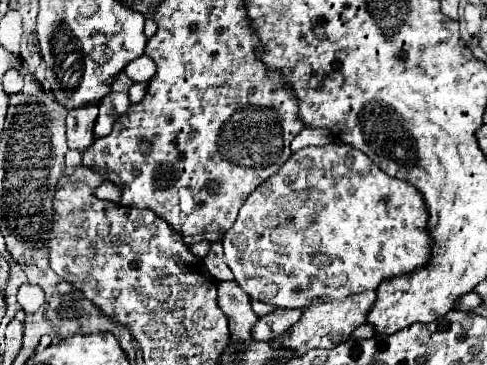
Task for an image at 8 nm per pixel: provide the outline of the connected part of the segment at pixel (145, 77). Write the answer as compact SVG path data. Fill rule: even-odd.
M141 56L139 60L133 60L125 68L125 74L133 80L133 82L149 82L155 74L155 62L149 56Z

